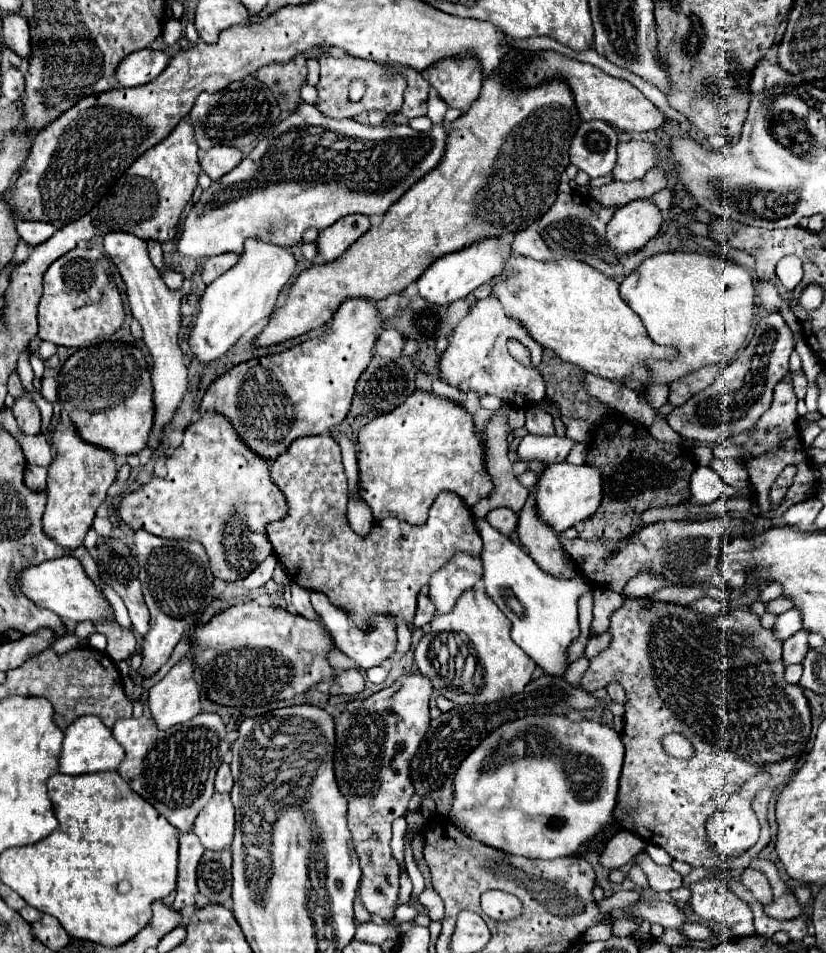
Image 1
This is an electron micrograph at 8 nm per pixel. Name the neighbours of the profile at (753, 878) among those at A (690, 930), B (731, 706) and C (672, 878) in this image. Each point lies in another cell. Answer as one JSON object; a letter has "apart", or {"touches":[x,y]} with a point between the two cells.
{"A":"apart","B":{"touches":[741,871]},"C":"apart"}

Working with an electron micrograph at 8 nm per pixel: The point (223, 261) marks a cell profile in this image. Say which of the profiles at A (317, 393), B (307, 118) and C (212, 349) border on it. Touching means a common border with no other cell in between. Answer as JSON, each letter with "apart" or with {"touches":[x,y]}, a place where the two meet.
{"A":"apart","B":{"touches":[220,254]},"C":{"touches":[225,272]}}

